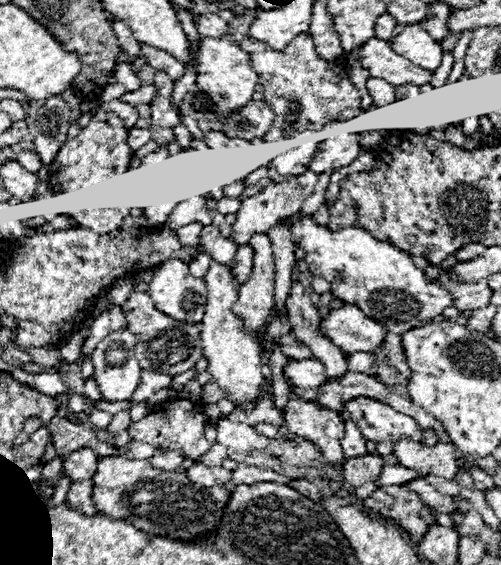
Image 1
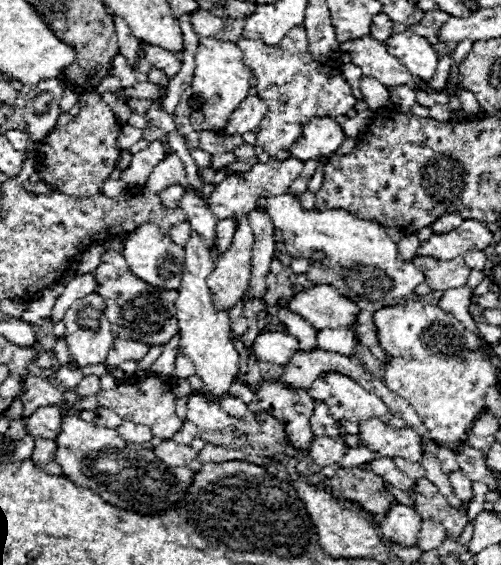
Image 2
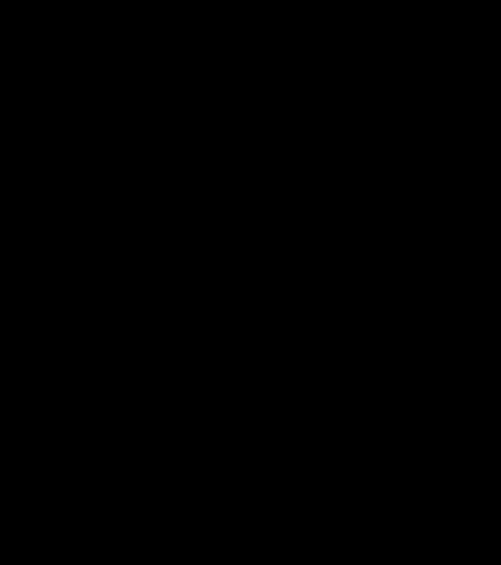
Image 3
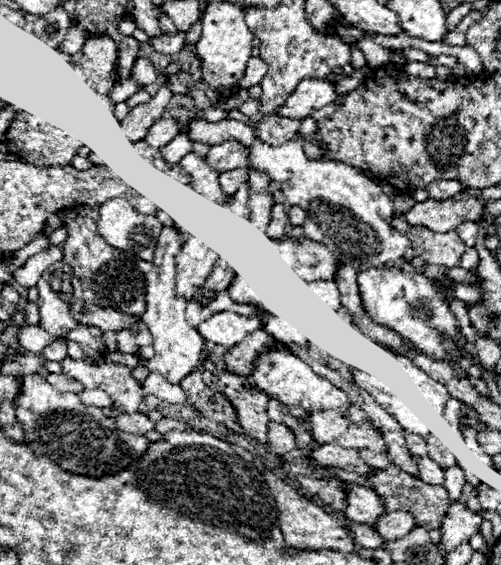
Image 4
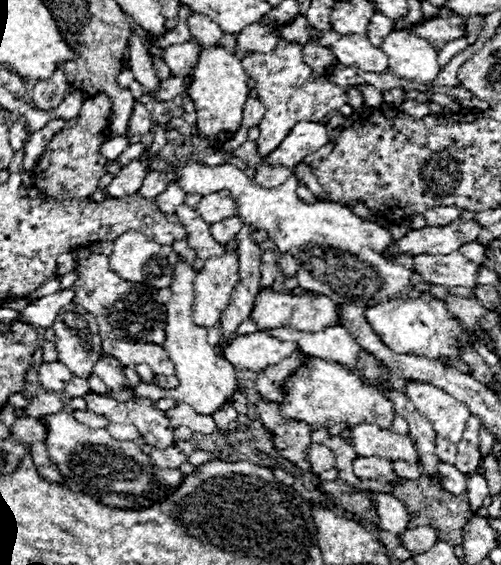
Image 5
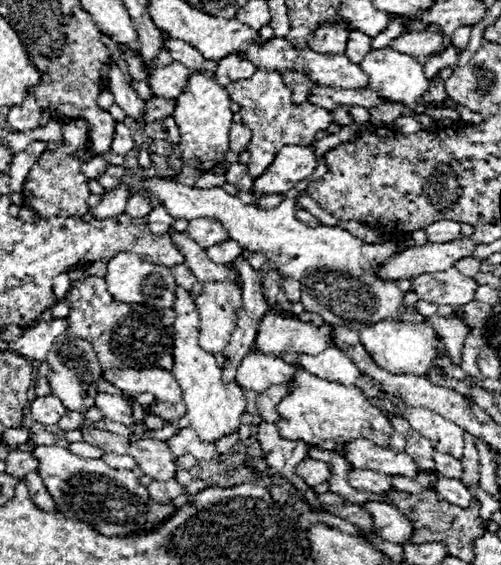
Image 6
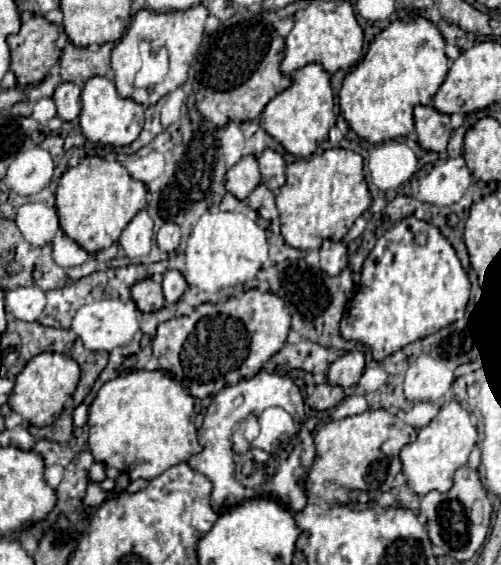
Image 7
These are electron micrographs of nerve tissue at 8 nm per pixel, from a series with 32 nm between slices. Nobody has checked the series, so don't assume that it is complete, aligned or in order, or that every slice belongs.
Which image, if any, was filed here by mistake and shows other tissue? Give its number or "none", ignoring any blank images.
7

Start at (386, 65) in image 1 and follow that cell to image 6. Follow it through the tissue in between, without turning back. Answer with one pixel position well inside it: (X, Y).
(216, 37)

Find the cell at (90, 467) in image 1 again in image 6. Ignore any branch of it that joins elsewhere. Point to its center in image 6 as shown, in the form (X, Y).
(17, 463)

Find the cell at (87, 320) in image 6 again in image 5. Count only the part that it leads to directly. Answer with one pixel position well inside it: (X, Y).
(125, 310)

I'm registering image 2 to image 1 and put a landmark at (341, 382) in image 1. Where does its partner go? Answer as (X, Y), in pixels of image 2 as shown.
(313, 358)

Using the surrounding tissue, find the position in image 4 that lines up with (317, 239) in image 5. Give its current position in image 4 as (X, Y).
(326, 194)

